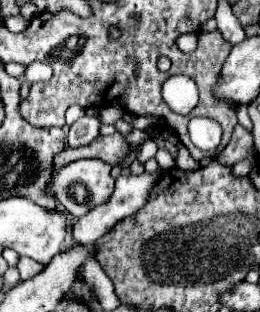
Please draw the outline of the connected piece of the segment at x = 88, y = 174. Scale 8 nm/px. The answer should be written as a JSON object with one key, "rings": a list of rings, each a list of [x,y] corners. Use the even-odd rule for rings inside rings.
{"rings":[[[100,159],[74,161],[62,169],[56,169],[56,177],[52,177],[52,183],[48,183],[48,195],[56,199],[60,211],[82,217],[92,207],[102,205],[110,199],[114,187],[110,169],[112,165],[100,163]],[[74,183],[80,183],[86,189],[86,195],[80,203],[70,195],[70,185]]]}

